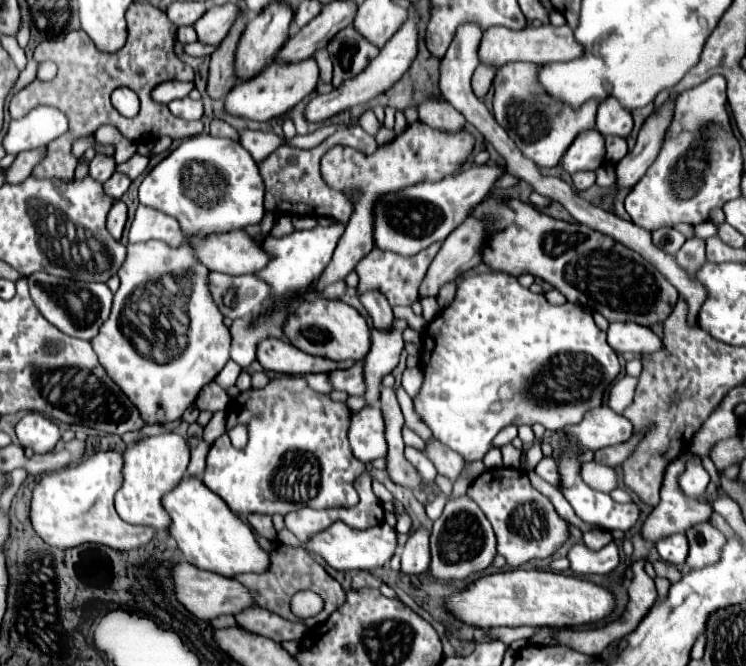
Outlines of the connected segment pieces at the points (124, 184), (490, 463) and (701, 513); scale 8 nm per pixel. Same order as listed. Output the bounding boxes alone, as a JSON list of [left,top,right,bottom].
[[103,173,131,199],[483,448,503,469],[643,459,711,541]]

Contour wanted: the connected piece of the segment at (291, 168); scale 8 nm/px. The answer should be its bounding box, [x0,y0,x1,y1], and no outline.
[259,125,377,223]

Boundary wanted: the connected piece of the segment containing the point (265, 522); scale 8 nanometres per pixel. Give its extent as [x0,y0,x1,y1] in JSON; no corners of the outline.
[249,515,275,539]

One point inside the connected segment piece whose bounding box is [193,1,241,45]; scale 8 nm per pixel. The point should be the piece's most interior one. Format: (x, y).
(212, 28)

